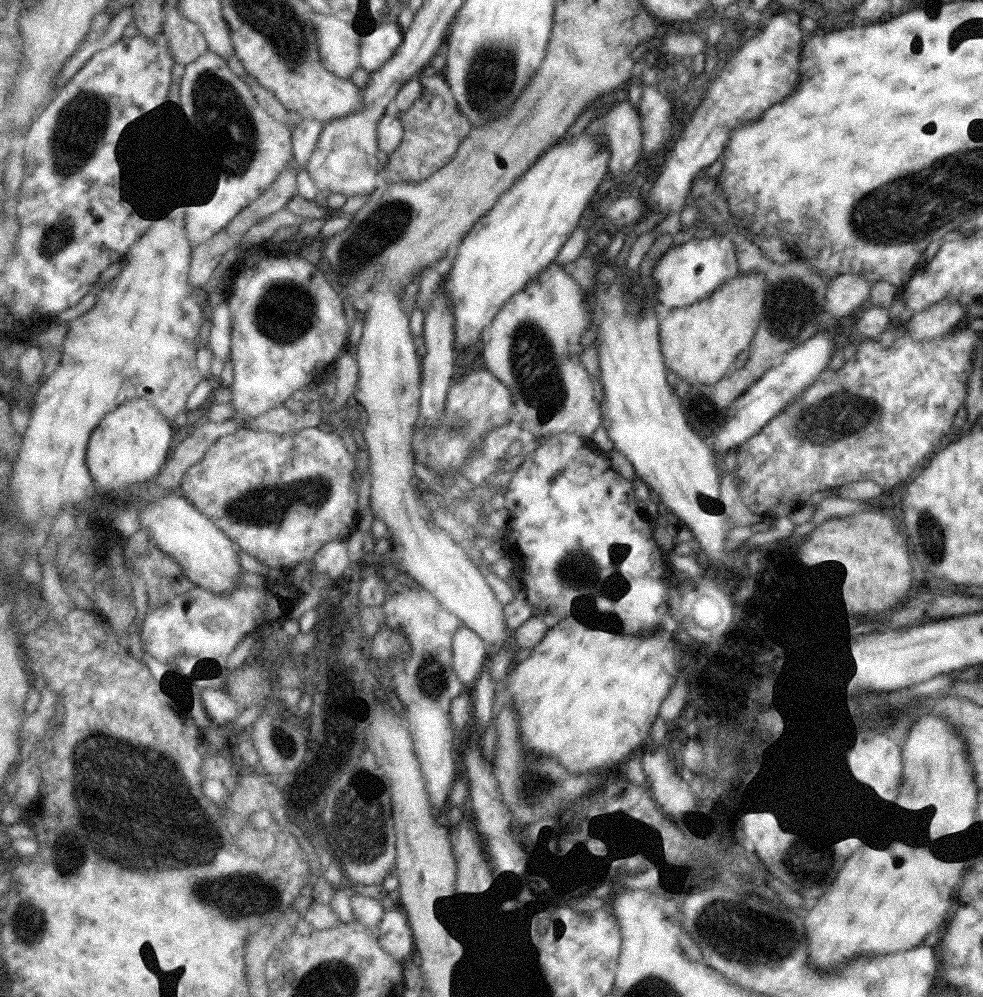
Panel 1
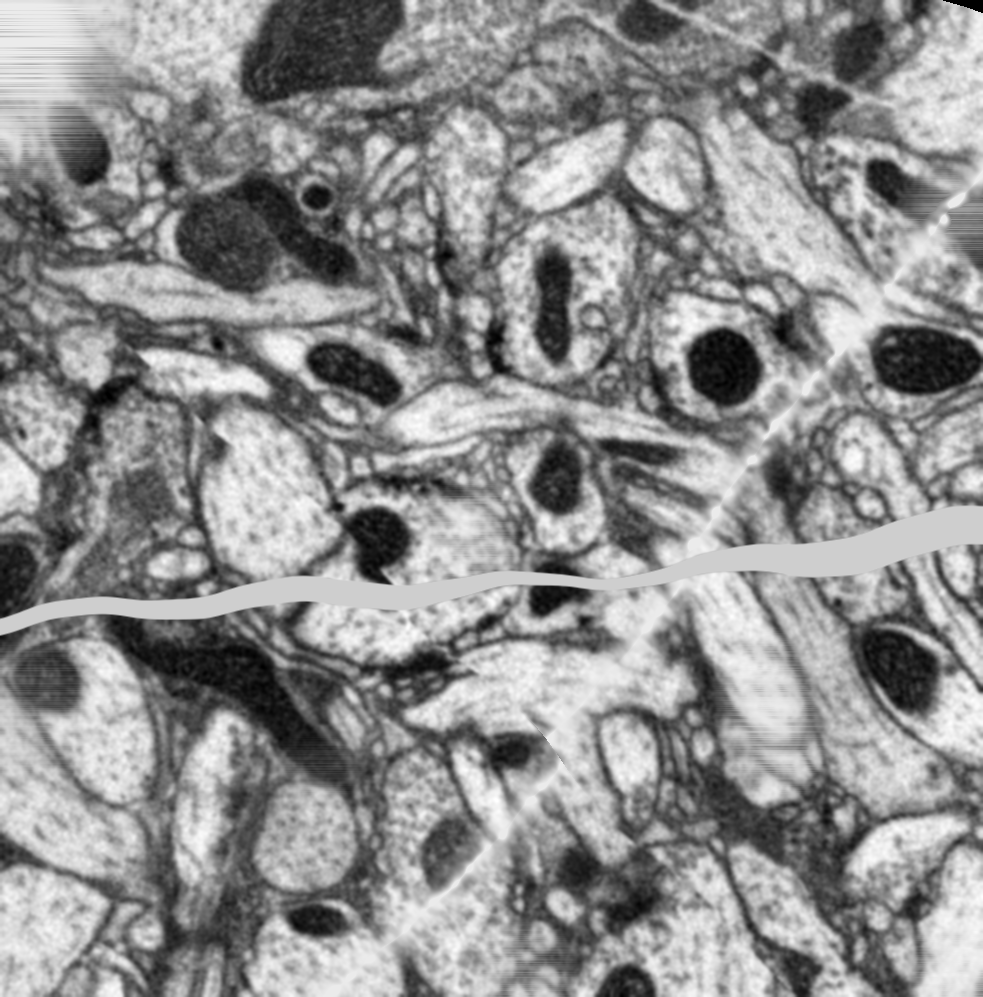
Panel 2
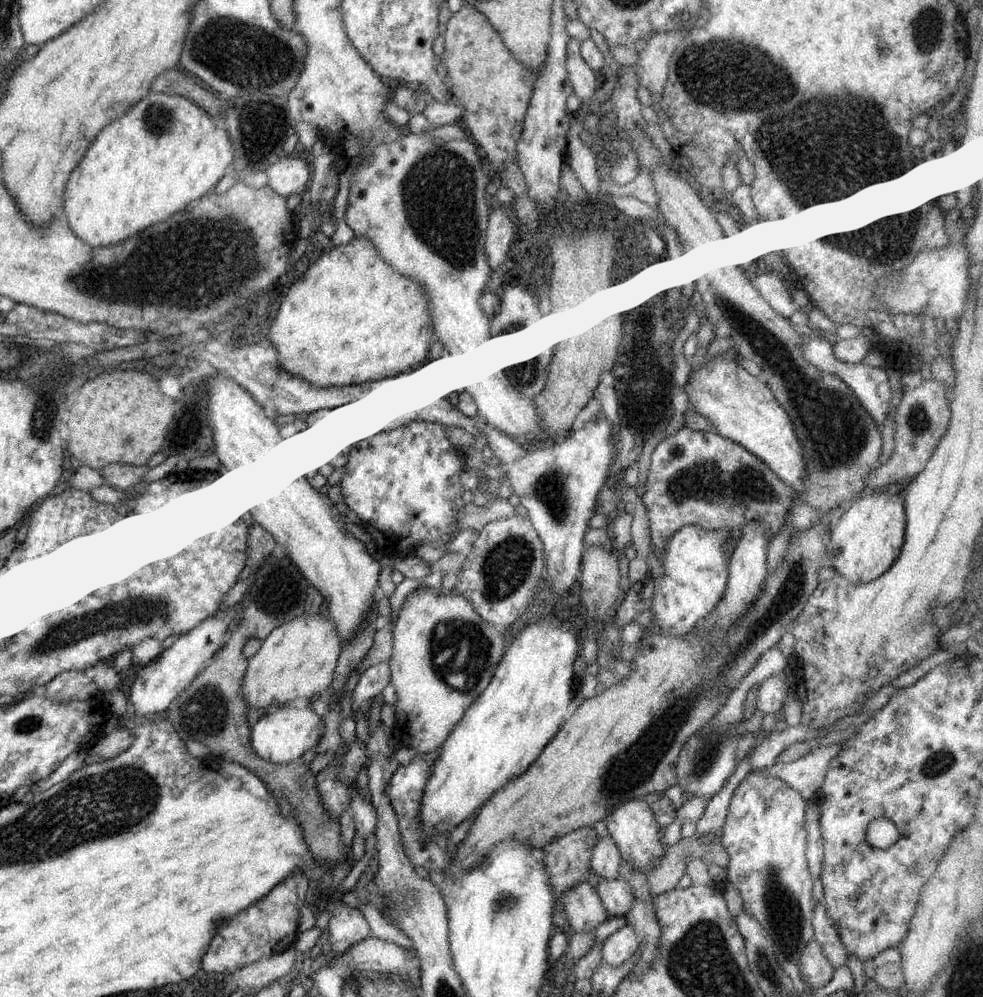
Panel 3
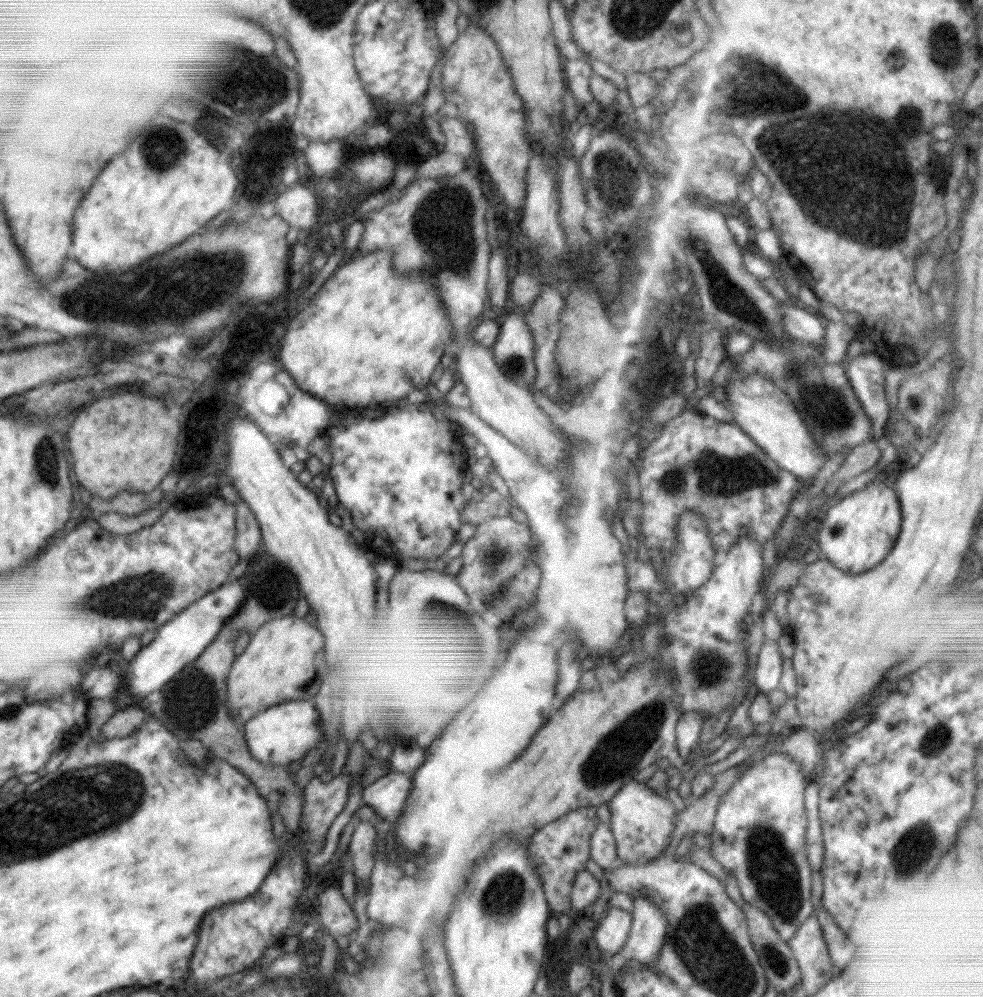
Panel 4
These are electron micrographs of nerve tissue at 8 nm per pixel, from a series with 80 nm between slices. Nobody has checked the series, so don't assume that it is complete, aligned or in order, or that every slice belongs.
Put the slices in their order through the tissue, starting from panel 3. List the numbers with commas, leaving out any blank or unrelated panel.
3, 4, 1, 2

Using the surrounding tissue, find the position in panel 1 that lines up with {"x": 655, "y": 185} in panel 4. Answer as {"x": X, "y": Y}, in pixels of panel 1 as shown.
{"x": 322, "y": 818}

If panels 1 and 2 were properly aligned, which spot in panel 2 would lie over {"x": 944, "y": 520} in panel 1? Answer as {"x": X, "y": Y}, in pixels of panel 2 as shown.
{"x": 312, "y": 935}

